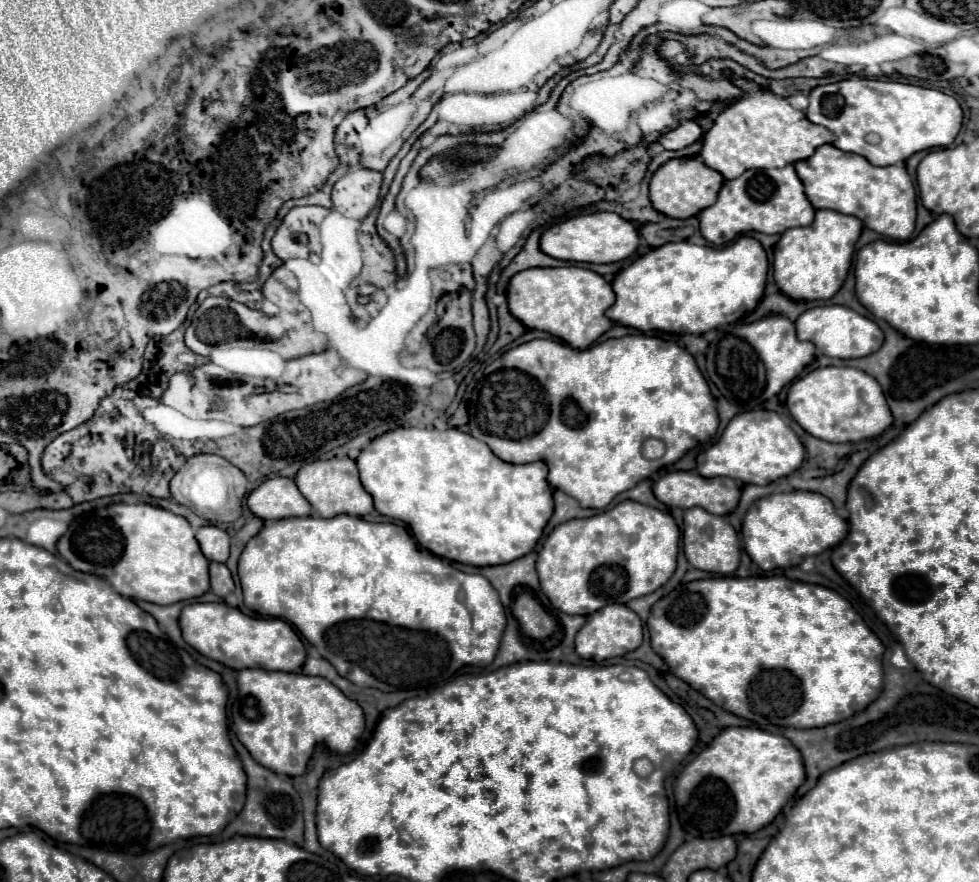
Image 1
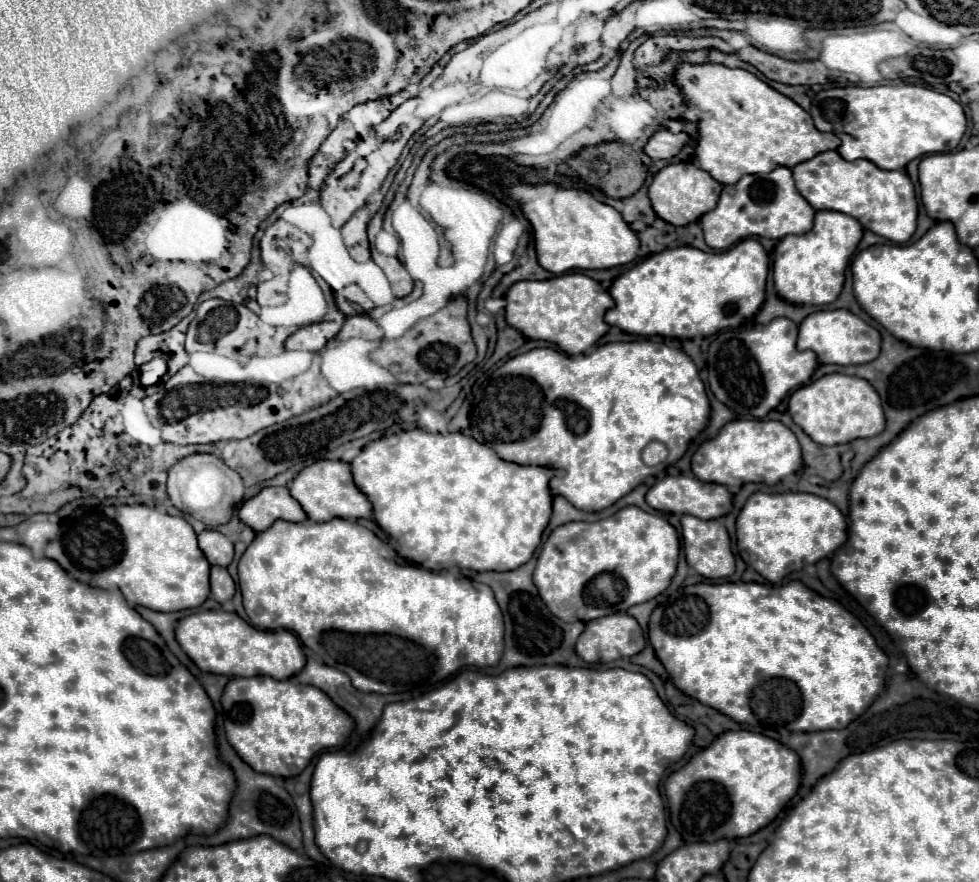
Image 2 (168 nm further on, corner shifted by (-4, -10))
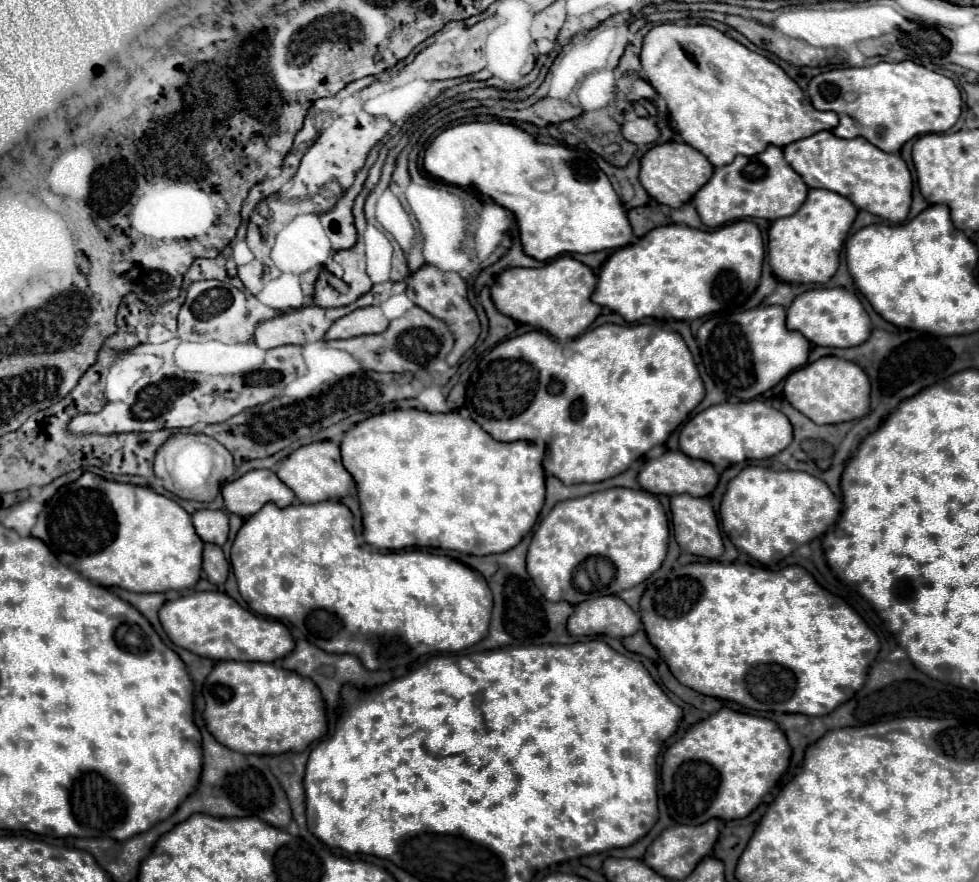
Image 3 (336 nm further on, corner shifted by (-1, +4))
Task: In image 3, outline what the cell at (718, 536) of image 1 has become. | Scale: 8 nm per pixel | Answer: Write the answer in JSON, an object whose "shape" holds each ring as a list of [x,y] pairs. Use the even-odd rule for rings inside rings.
{"shape":[[[679,494],[671,498],[673,534],[683,552],[715,560],[723,554],[723,538],[715,510],[707,498]]]}

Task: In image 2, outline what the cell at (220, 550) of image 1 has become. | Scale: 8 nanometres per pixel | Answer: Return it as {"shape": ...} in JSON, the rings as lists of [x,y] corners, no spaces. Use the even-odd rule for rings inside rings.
{"shape":[[[204,530],[198,534],[198,544],[210,564],[228,566],[234,558],[234,544],[218,530]]]}

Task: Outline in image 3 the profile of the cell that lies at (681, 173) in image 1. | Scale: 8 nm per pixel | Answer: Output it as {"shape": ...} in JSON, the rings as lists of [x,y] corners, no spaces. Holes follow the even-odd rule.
{"shape":[[[667,142],[667,144],[659,144],[659,146],[651,148],[643,156],[639,180],[641,180],[643,188],[647,190],[647,194],[651,198],[655,198],[659,204],[679,208],[685,202],[689,202],[695,196],[695,192],[699,192],[699,188],[703,188],[703,184],[707,184],[707,180],[711,180],[713,170],[715,168],[711,166],[711,162],[699,150],[695,150],[683,142]]]}

